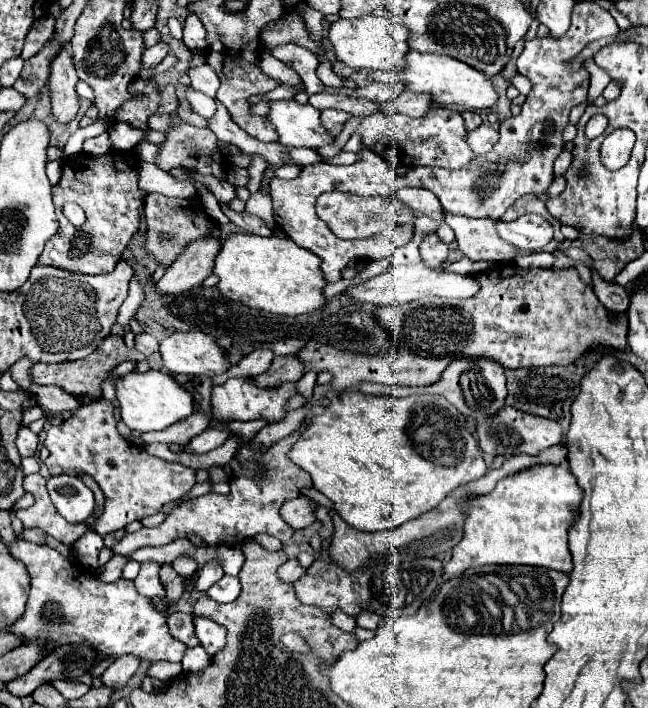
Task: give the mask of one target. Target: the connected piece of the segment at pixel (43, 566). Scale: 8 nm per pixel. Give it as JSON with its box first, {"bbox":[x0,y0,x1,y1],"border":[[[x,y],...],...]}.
{"bbox":[5,541,187,663],"border":[[[19,541],[13,543],[9,547],[11,555],[19,561],[23,561],[23,565],[27,567],[29,575],[31,575],[31,593],[27,599],[27,607],[25,613],[9,627],[5,627],[5,633],[13,633],[17,637],[23,637],[23,643],[39,643],[43,645],[45,653],[41,655],[41,659],[45,659],[49,655],[51,649],[57,649],[61,645],[87,645],[93,647],[93,651],[97,653],[99,661],[107,659],[107,657],[123,657],[123,655],[133,655],[139,661],[149,661],[149,663],[157,663],[157,661],[181,661],[187,647],[185,643],[173,639],[167,631],[167,623],[163,619],[163,615],[159,611],[153,609],[153,603],[149,597],[141,597],[135,587],[133,581],[121,579],[115,585],[105,585],[101,583],[95,573],[87,573],[85,567],[73,567],[71,561],[63,559],[55,549],[51,547],[43,547],[43,545],[35,545],[29,541]]]}

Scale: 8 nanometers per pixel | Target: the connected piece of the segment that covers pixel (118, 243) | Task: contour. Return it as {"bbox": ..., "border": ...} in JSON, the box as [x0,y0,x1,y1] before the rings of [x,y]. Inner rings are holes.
{"bbox":[39,151,147,275],"border":[[[115,151],[113,157],[129,161],[129,167],[125,171],[119,171],[115,167],[115,159],[109,155],[87,155],[79,153],[67,161],[63,161],[63,175],[61,181],[53,187],[53,201],[57,209],[59,219],[59,231],[49,239],[45,245],[39,263],[59,267],[73,273],[87,273],[87,275],[103,275],[111,273],[121,259],[127,243],[131,241],[133,233],[139,229],[141,223],[141,207],[145,205],[147,193],[143,193],[137,185],[139,181],[139,169],[137,169],[137,153],[133,151]],[[65,203],[77,203],[85,215],[87,221],[81,227],[75,227],[69,223],[69,219],[63,215]]]}

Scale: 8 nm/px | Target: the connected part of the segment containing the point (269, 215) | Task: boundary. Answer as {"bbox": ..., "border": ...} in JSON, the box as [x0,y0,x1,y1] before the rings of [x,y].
{"bbox":[247,190,275,229],"border":[[[260,190],[257,191],[257,193],[253,193],[253,195],[249,197],[249,201],[247,201],[247,213],[261,217],[271,229],[275,227],[273,205],[269,193]]]}

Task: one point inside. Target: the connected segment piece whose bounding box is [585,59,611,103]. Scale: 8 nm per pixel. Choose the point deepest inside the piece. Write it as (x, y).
(600, 80)

